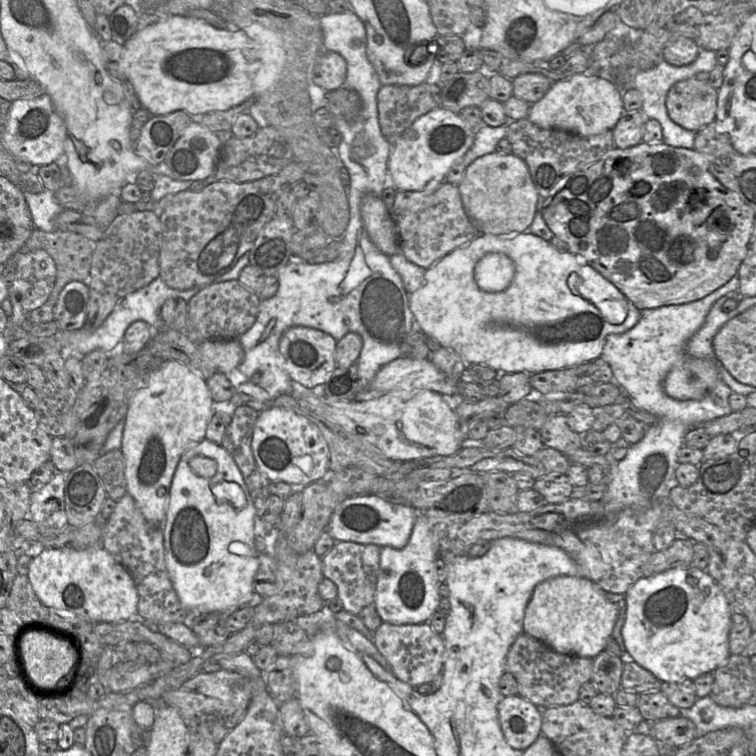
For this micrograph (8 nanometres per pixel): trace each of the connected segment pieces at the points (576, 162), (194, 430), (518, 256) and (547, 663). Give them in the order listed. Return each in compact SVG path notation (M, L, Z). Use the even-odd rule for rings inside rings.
M527 118L508 122L506 138L512 146L512 153L520 157L527 164L539 197L555 195L574 173L596 163L615 147L613 130L595 136L581 137L558 129L540 128Z
M168 360L154 368L147 375L144 385L134 394L124 417L121 451L125 460L127 493L134 498L137 507L149 522L162 524L163 528L177 464L189 442L206 439L209 419L216 409L217 403L212 399L206 379L179 360Z
M522 233L513 238L502 238L493 234L479 234L467 244L454 249L425 270L424 283L419 289L410 294L409 306L417 328L428 338L434 339L441 347L456 351L467 365L485 365L496 372L506 374L523 372L532 375L542 371L561 370L593 362L602 355L606 338L610 334L628 331L638 323L641 317L641 311L612 282L603 277L594 268L582 262L573 253L559 251L548 241L531 233ZM492 252L505 254L513 261L515 266L515 275L510 285L505 290L496 293L483 291L475 281L475 266L477 262L484 255Z
M521 633L509 648L505 671L515 677L518 695L539 708L547 708L577 701L581 686L591 679L592 664L592 658L557 653L543 642Z

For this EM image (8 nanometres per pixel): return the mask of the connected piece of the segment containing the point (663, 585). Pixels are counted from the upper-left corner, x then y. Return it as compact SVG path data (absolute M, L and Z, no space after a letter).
M692 566L640 578L625 593L626 616L622 627L625 648L633 661L662 682L694 681L704 673L724 666L731 653L728 637L733 614L715 580L706 570Z

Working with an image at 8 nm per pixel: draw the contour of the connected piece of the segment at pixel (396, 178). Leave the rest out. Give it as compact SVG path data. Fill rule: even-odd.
M439 106L423 114L391 143L387 170L392 186L398 191L434 190L471 148L475 135L476 130L459 113Z

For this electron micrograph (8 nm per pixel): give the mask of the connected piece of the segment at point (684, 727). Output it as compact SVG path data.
M682 716L655 721L651 735L660 745L671 748L684 746L698 736L695 724Z

